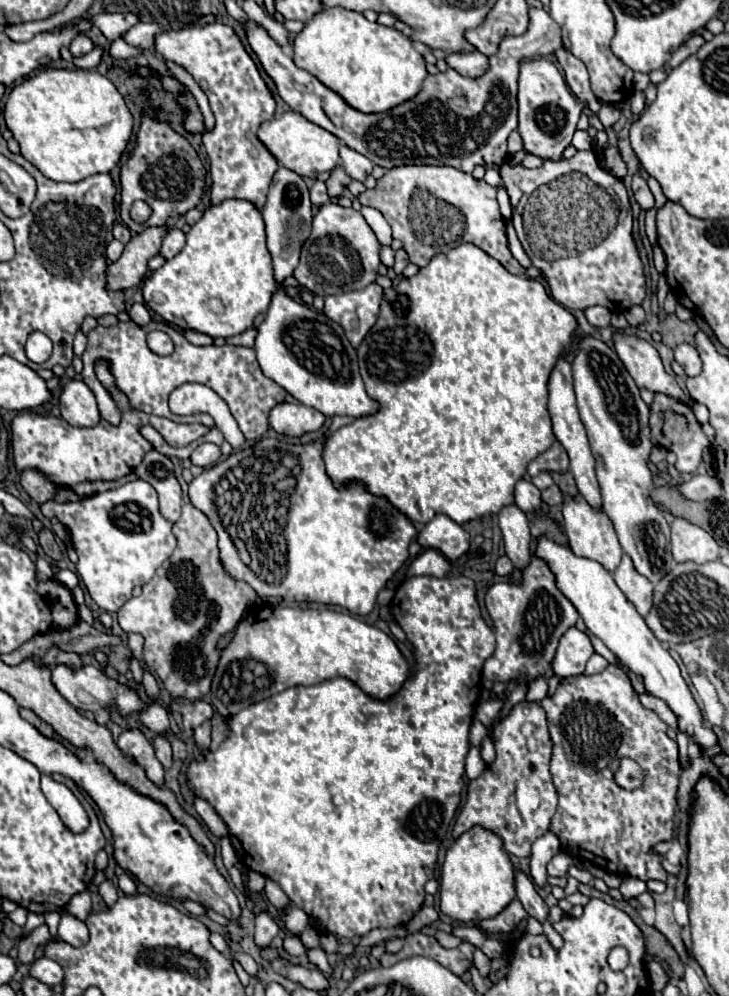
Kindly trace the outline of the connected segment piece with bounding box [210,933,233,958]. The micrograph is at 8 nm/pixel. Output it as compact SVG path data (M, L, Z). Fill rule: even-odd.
M211 933L210 942L219 952L233 958L231 948L227 945L225 939L220 934Z

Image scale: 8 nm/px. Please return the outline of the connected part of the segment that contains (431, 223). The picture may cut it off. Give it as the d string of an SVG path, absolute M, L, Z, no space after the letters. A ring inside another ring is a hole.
M403 165L389 169L381 179L377 179L375 189L367 189L359 195L359 203L381 211L393 229L393 237L403 241L403 249L409 253L409 261L425 267L431 257L447 253L461 243L473 243L495 257L507 271L523 275L521 267L507 243L505 221L499 213L495 199L495 187L485 181L477 181L473 175L463 173L455 167L433 167L433 165ZM421 207L421 227L415 229L411 215Z

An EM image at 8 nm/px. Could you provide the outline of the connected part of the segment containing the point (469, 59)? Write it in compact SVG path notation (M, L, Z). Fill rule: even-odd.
M475 51L475 53L451 53L447 55L447 65L453 67L463 77L477 79L487 71L487 55Z

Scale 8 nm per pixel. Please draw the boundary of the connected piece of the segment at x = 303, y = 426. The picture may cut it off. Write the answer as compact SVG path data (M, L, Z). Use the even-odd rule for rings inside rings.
M279 403L269 415L269 423L277 433L301 437L303 433L319 431L325 423L325 415L303 403Z

